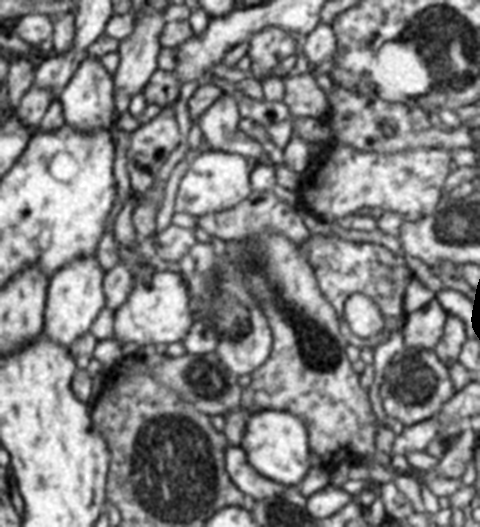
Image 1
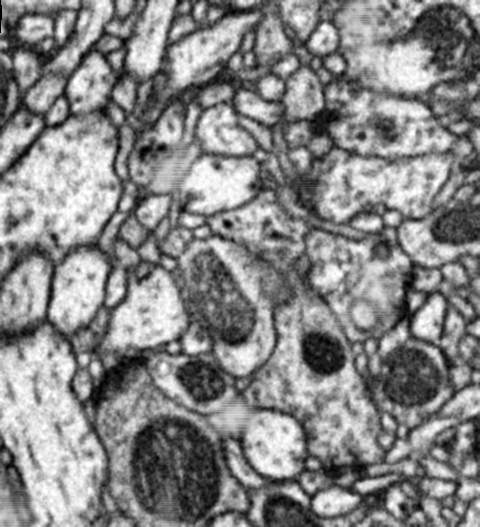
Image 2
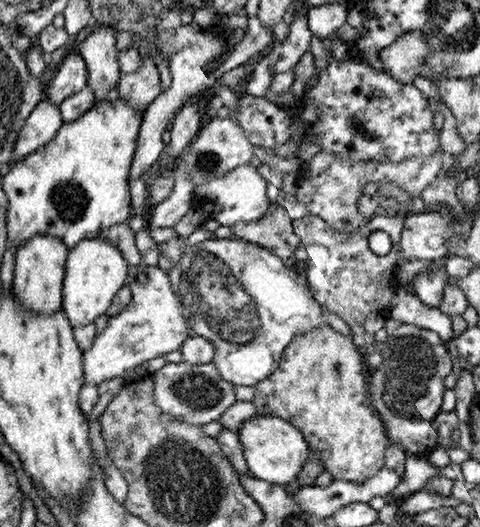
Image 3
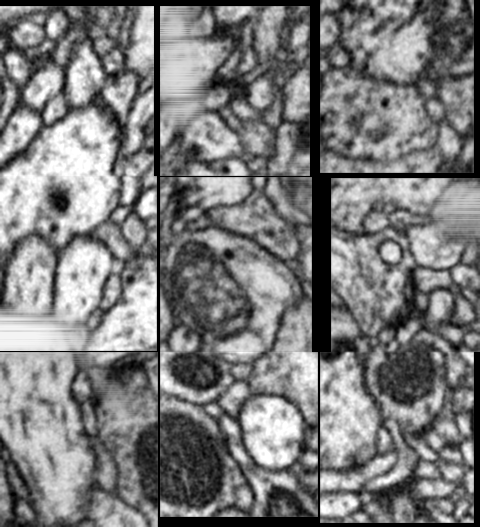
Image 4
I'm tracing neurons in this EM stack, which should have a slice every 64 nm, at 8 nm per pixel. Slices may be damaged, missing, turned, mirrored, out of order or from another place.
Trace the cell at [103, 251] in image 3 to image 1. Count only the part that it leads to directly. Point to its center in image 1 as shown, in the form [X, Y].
[76, 296]

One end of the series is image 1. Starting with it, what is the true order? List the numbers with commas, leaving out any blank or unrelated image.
1, 2, 4, 3

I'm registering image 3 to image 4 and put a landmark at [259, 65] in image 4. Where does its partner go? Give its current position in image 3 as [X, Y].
[260, 47]

